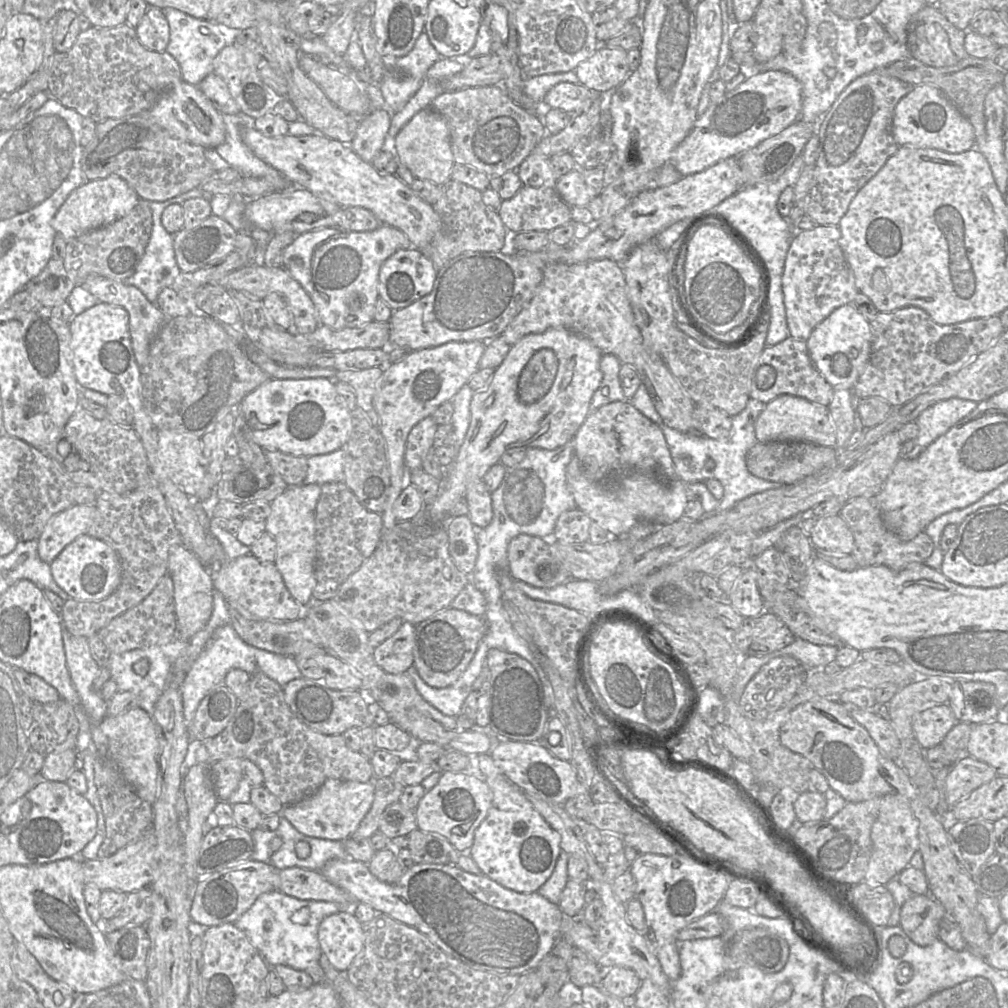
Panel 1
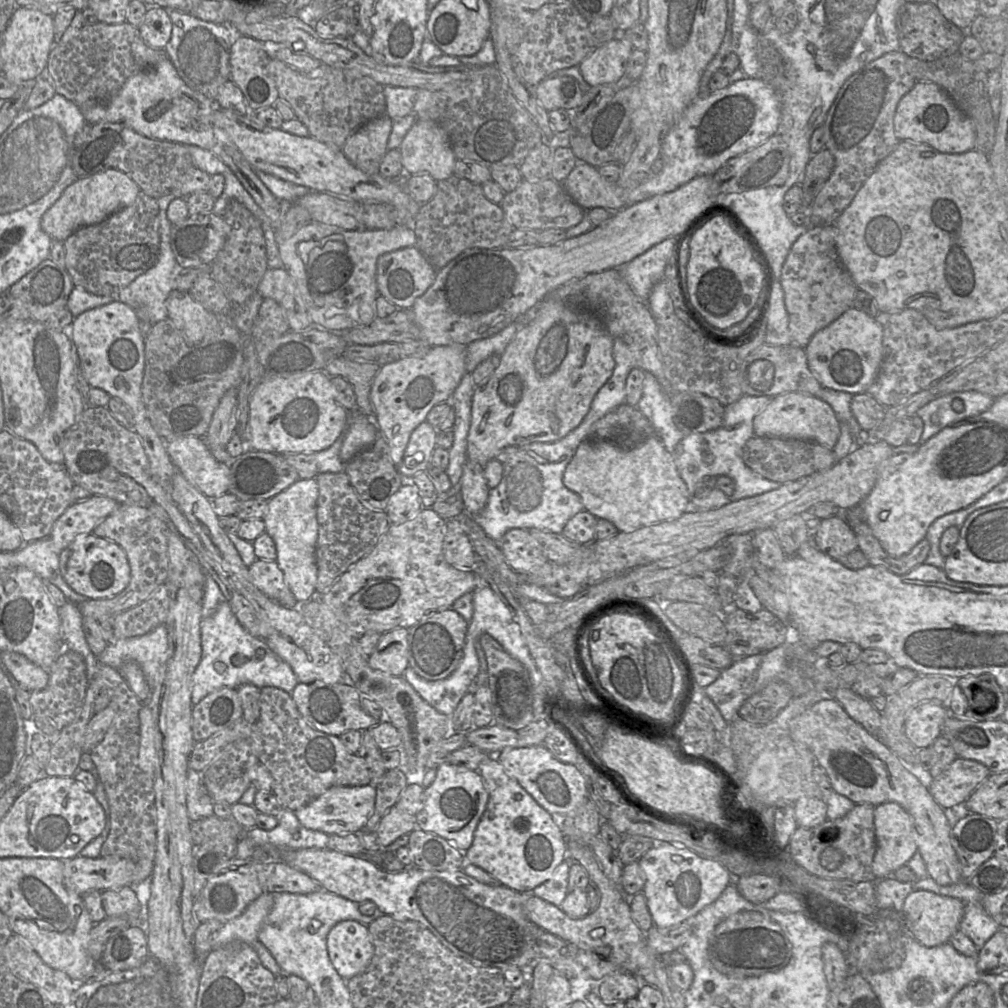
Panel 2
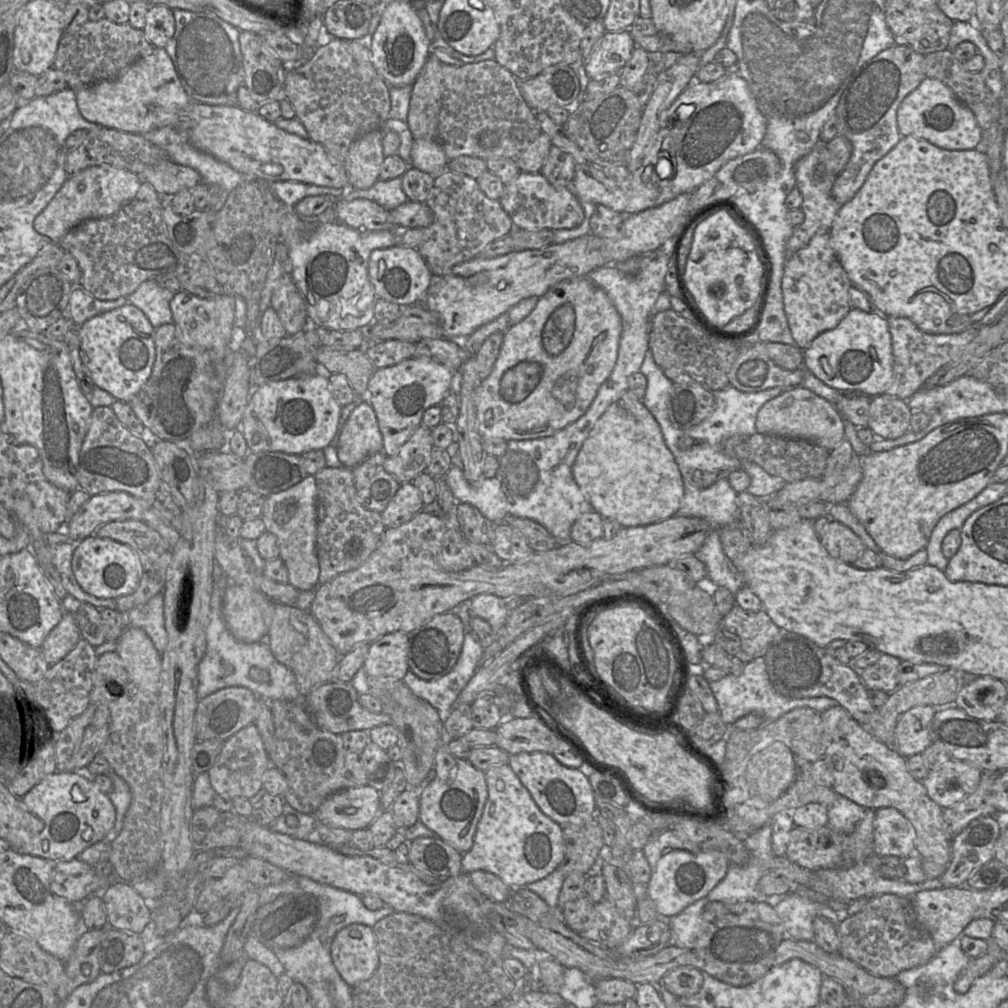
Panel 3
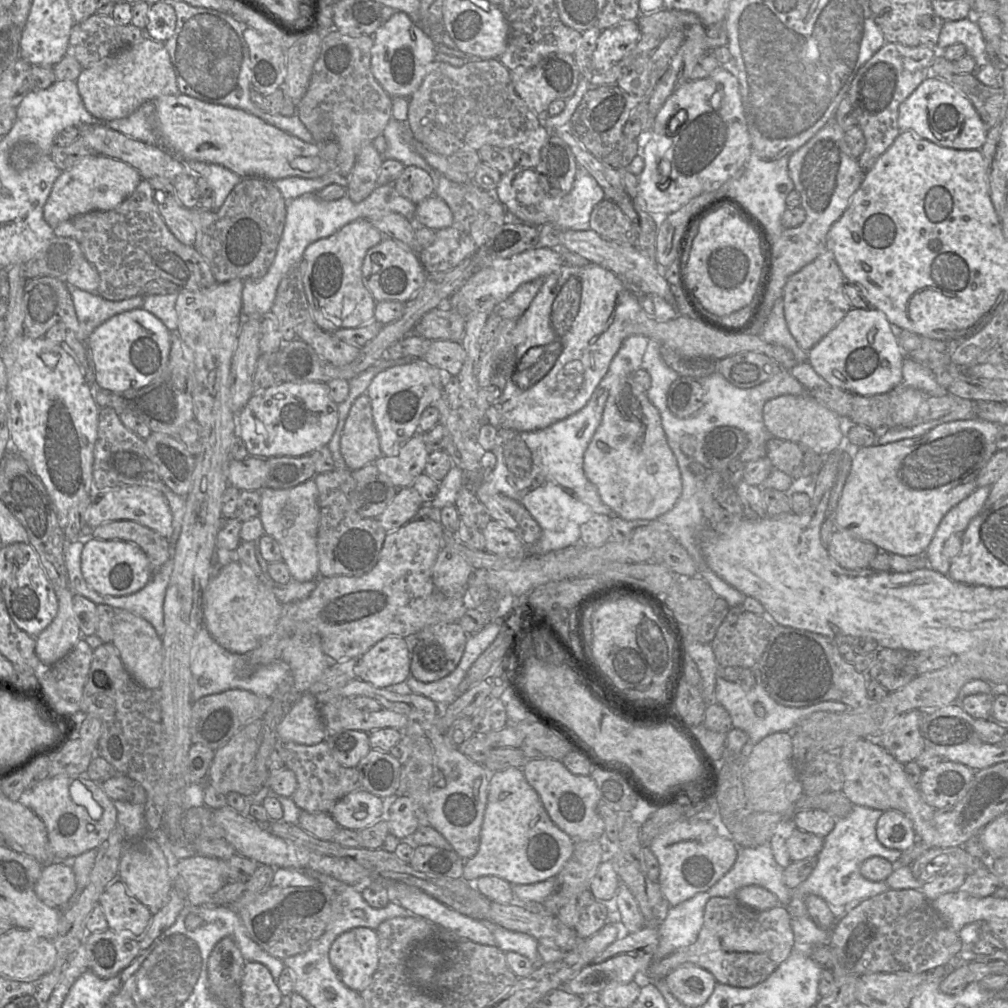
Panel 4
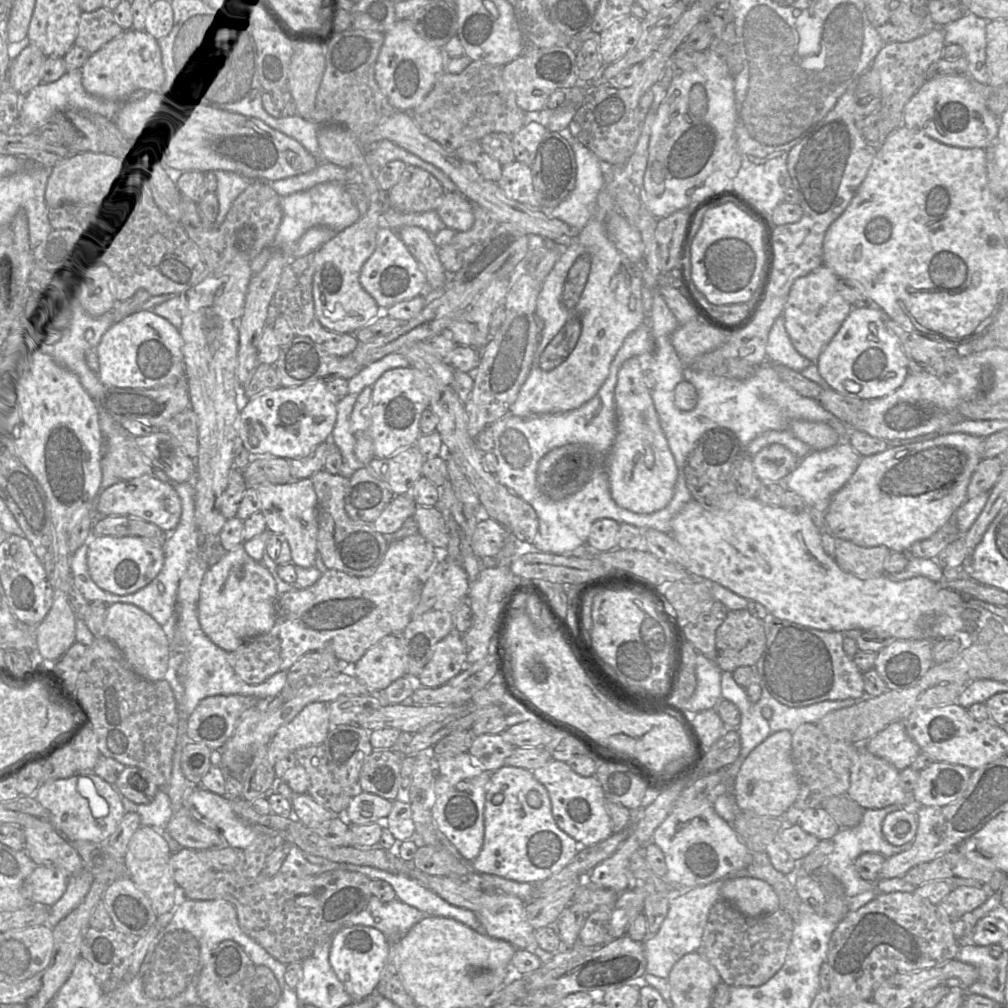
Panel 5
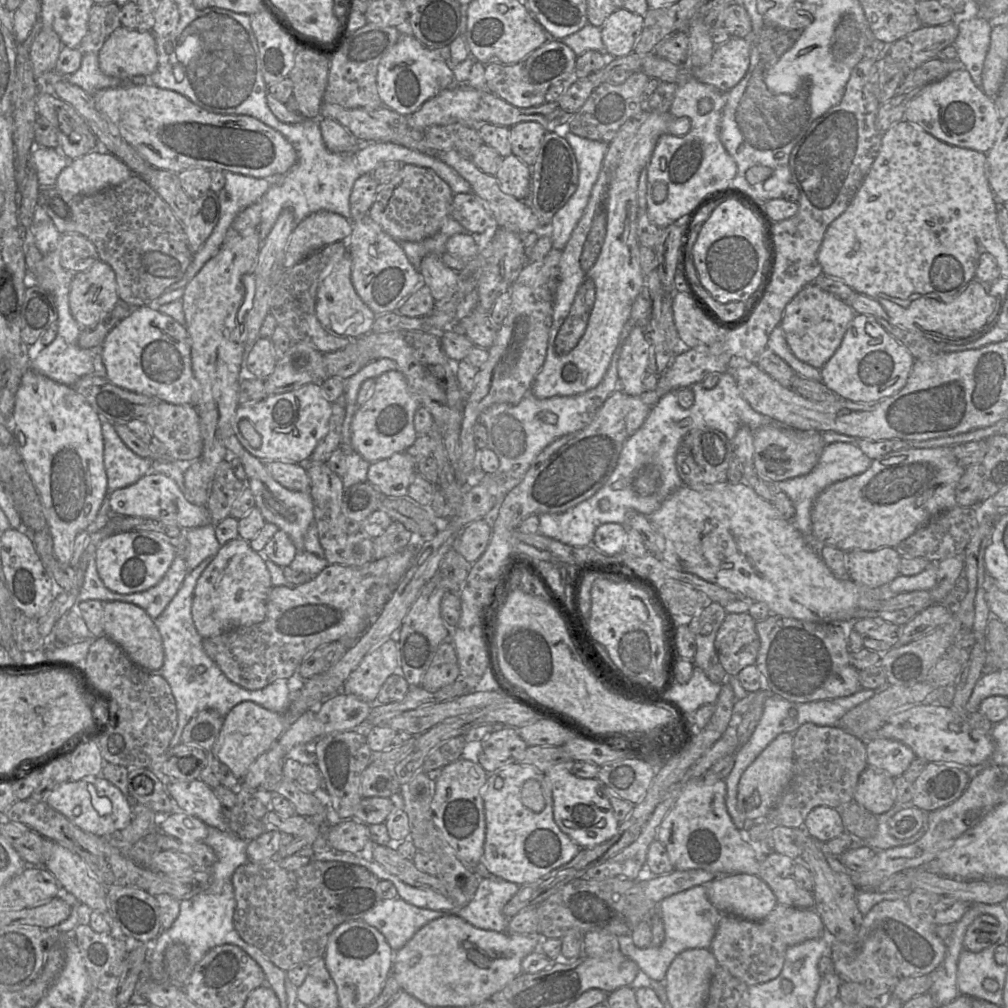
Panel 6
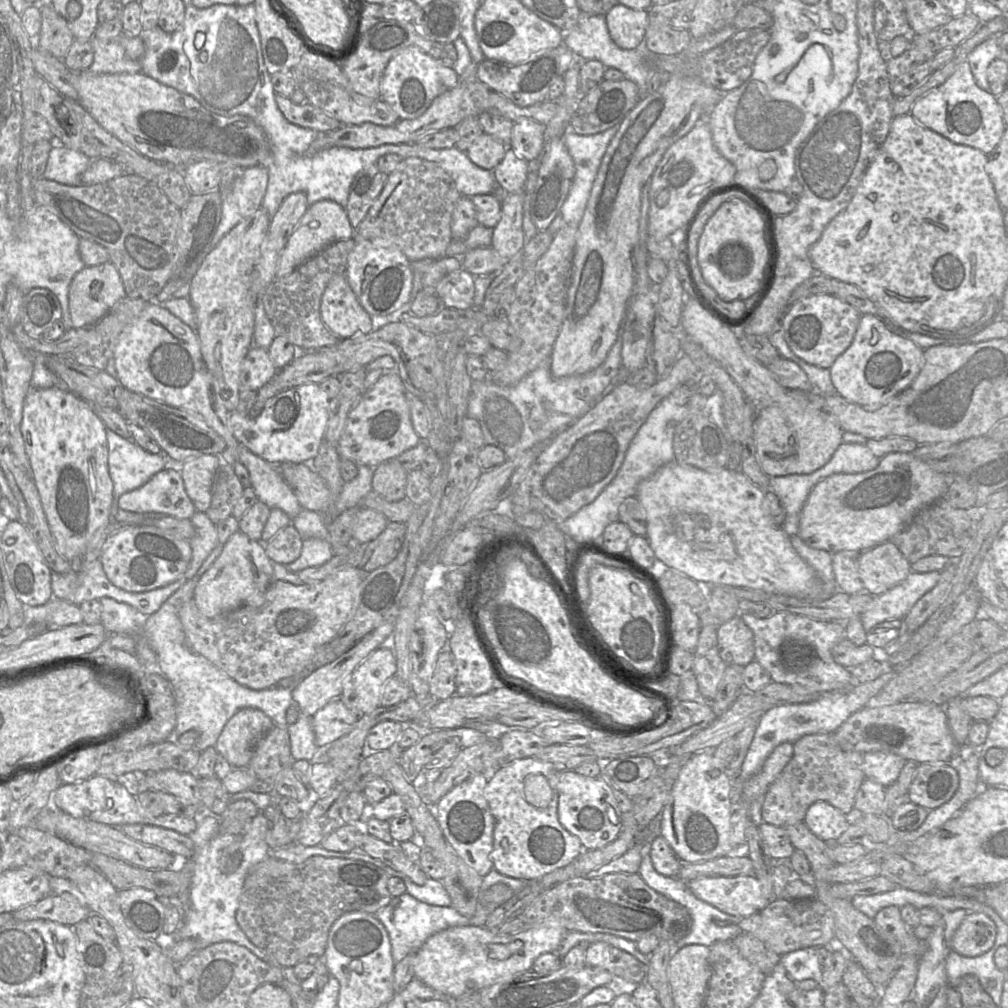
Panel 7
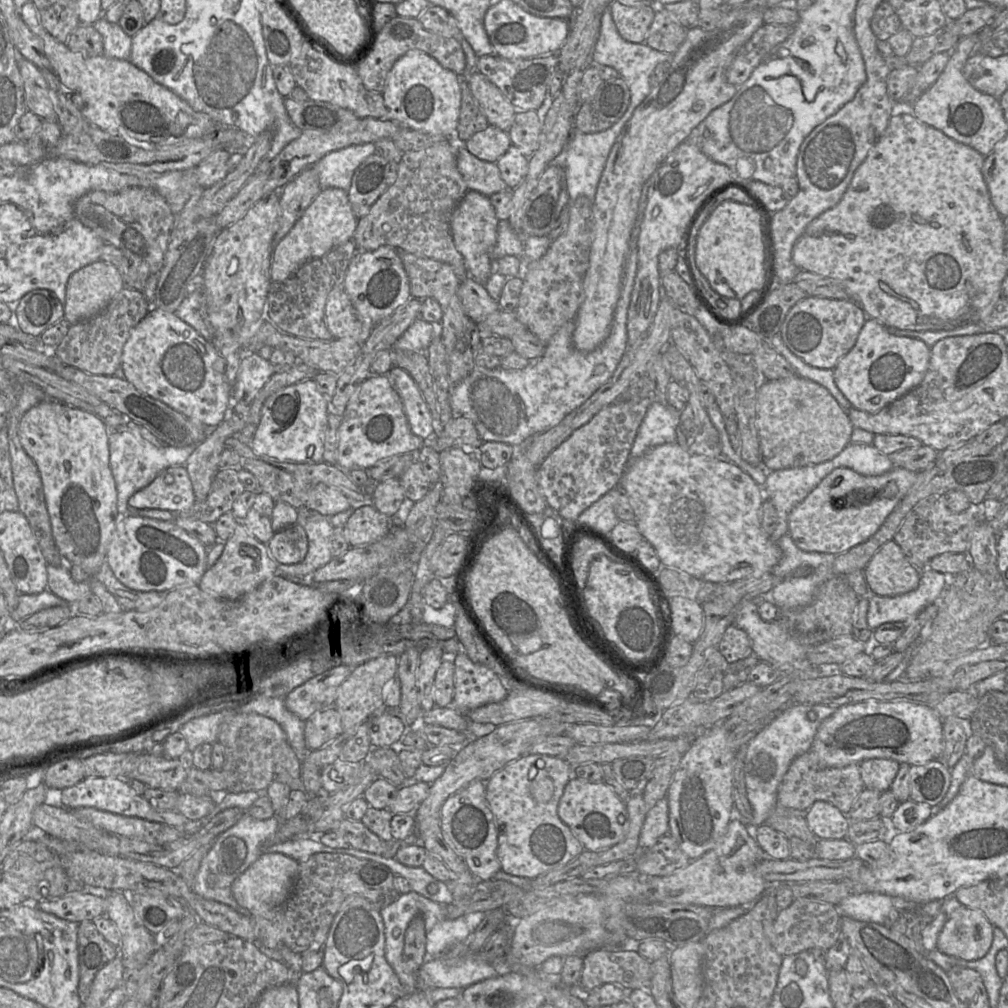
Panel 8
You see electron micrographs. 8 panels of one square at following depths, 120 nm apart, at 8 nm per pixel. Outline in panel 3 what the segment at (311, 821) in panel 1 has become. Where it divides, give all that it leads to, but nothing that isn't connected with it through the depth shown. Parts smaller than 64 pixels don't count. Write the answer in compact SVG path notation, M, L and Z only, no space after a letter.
M365 785L331 794L313 815L317 822L355 831L369 827L380 812L380 793Z

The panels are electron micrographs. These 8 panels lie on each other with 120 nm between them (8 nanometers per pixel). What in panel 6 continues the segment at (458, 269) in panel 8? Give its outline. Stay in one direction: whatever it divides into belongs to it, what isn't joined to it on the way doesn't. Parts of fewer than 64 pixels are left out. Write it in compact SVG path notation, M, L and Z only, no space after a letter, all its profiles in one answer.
M402 164L392 179L380 186L368 215L397 242L417 242L432 237L439 231L444 220L450 216L453 197L454 193L450 186L432 169L413 164Z

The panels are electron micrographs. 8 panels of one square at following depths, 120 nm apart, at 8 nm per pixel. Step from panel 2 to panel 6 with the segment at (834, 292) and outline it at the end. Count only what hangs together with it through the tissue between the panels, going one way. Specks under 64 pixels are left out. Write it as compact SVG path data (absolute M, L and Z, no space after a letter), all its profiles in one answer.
M811 283L786 305L780 326L792 353L799 360L821 369L841 345L855 314L847 302Z

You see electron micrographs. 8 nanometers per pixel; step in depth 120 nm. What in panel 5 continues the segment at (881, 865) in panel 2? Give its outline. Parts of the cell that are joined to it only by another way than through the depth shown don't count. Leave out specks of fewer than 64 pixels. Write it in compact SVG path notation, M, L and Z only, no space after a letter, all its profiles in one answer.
M902 808L885 817L882 823L882 834L891 845L901 846L914 839L917 828L915 811L911 808Z

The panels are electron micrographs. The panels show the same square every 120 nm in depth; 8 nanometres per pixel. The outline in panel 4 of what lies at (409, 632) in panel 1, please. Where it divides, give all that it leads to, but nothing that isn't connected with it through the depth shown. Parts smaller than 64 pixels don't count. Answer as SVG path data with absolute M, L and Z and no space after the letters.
M388 636L357 659L355 676L376 688L395 690L410 674L410 642L400 636Z

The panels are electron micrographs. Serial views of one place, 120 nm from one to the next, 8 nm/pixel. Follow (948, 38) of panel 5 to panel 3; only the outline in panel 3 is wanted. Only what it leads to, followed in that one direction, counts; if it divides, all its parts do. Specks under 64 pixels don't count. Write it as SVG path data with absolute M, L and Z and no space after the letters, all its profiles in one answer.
M955 21L953 23L947 49L953 51L961 42L970 41L984 58L984 73L988 76L988 70L993 65L993 61L999 58L989 48L985 38L982 35L982 29L975 23Z

